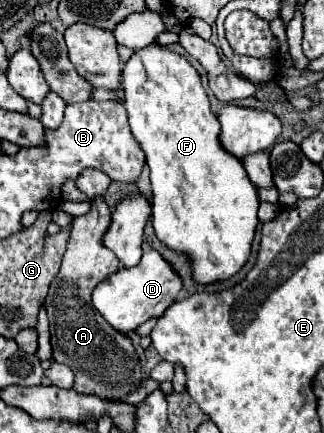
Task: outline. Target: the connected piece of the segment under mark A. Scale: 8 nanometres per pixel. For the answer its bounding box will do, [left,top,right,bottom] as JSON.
[45,197,143,401]

